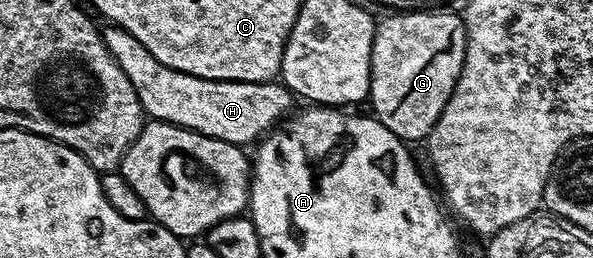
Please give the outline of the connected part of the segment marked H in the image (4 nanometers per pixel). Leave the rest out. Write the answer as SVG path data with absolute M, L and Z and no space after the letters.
M114 23L106 27L108 29L102 30L105 47L121 71L129 75L129 83L133 83L133 91L137 91L137 99L141 99L143 112L148 118L167 121L170 125L192 129L206 137L247 147L247 144L250 146L270 133L292 112L293 94L278 80L245 83L201 79L197 75L165 67L165 63L157 60L129 31Z

